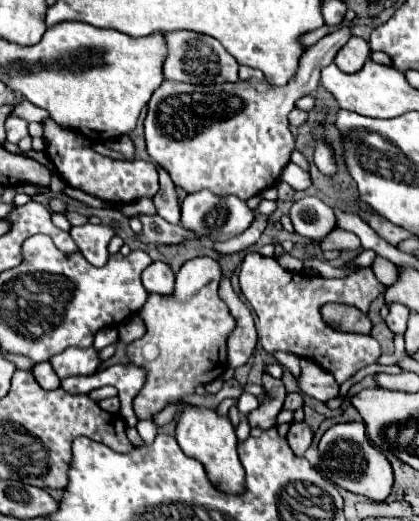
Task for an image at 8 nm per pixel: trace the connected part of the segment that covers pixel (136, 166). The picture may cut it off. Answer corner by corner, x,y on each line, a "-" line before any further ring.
45,120
45,140
47,140
47,156
57,166
59,176
73,188
79,188
91,196
107,200
111,204
127,204
141,196
155,196
159,190
159,174
153,162
145,160
113,160
93,152
93,148
85,146
85,138
73,132
59,128
53,120

